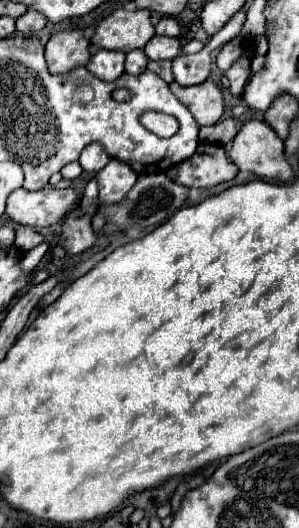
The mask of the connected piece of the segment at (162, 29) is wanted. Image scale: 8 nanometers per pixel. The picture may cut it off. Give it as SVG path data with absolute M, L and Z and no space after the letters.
M164 16L164 18L160 18L160 22L156 24L156 34L178 36L178 34L180 34L180 26L178 26L176 18L172 18L172 16Z

